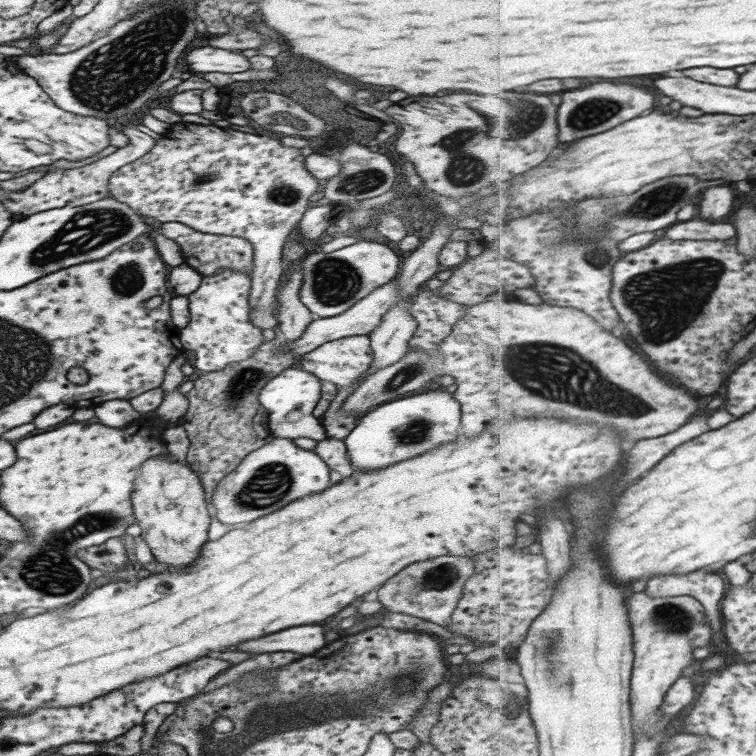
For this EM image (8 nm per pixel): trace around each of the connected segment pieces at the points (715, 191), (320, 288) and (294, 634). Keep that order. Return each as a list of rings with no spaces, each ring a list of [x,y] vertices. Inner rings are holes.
[[[725,184],[709,187],[703,192],[701,201],[700,218],[708,221],[721,220],[729,216],[735,204],[735,192],[731,186]]]
[[[359,240],[330,253],[311,252],[299,263],[302,269],[299,300],[314,318],[329,318],[341,314],[374,288],[397,278],[401,258],[382,243]]]
[[[297,626],[279,630],[277,634],[269,634],[251,642],[243,642],[237,646],[241,652],[299,652],[300,655],[313,653],[313,648],[321,649],[325,642],[321,636],[321,626]]]

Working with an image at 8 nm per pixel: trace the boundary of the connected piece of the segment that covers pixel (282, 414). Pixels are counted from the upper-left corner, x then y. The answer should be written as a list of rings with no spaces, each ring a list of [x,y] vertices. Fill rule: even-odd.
[[[291,366],[270,378],[257,393],[257,402],[267,413],[269,430],[275,436],[310,438],[316,441],[327,438],[319,418],[311,415],[320,398],[320,380],[312,374]]]

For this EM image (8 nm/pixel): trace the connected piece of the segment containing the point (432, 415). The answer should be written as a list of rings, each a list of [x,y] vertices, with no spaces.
[[[434,387],[425,392],[421,390],[417,394],[413,393],[413,396],[405,395],[367,411],[357,418],[355,426],[342,441],[353,466],[359,470],[379,470],[433,450],[439,444],[453,442],[457,436],[459,420],[459,403],[444,388]]]

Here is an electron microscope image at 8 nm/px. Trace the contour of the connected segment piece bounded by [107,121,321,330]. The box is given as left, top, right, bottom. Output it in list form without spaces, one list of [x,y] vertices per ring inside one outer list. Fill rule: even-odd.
[[[181,121],[171,125],[167,134],[160,136],[146,154],[115,170],[107,182],[109,196],[124,202],[142,217],[154,218],[160,223],[180,222],[205,234],[247,239],[253,249],[248,294],[250,323],[261,330],[273,329],[277,324],[272,312],[278,281],[285,270],[285,265],[281,263],[283,243],[289,232],[297,228],[307,201],[314,199],[320,190],[316,178],[305,168],[305,157],[295,148],[283,147],[279,141],[267,136],[229,129],[223,123],[202,126]]]

